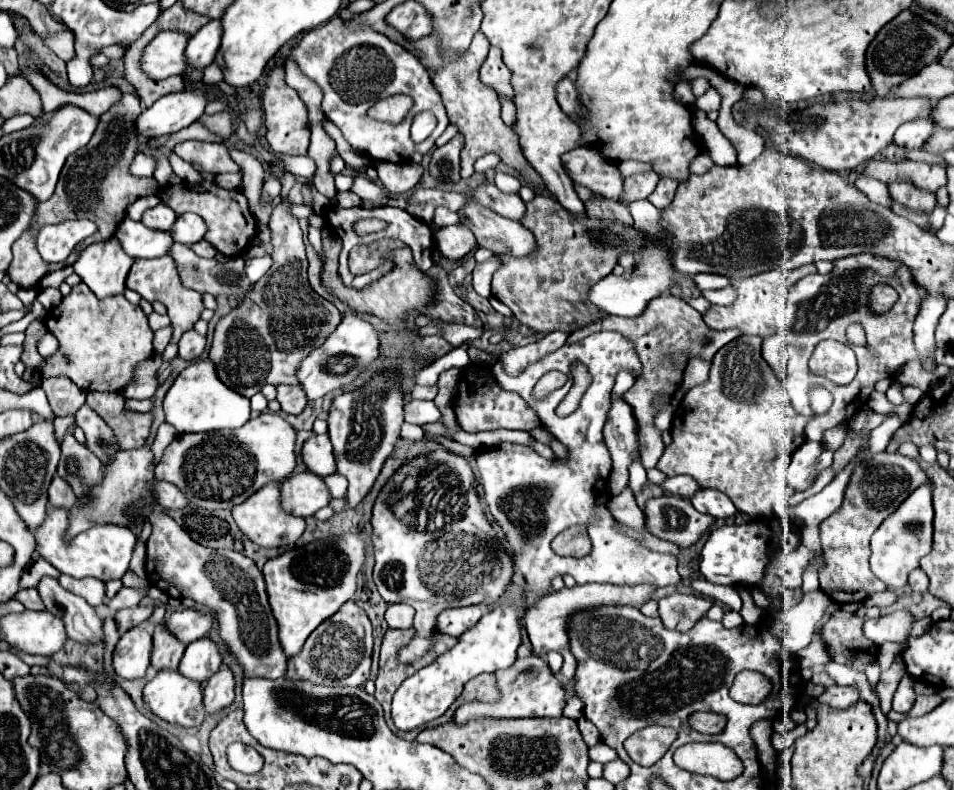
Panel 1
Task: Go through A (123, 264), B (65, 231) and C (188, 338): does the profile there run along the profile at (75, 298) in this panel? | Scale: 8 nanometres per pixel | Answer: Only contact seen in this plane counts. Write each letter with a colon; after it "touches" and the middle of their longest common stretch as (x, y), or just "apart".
A: touches (96, 295)
B: apart
C: apart

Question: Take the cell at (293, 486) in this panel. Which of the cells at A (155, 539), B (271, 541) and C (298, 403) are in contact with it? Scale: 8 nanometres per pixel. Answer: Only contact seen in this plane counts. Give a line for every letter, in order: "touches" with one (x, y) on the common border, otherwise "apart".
A: apart
B: touches (282, 507)
C: apart

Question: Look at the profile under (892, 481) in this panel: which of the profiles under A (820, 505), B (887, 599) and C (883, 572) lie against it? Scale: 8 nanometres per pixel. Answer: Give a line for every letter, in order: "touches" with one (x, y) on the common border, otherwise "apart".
A: touches (842, 496)
B: touches (875, 593)
C: touches (876, 530)

